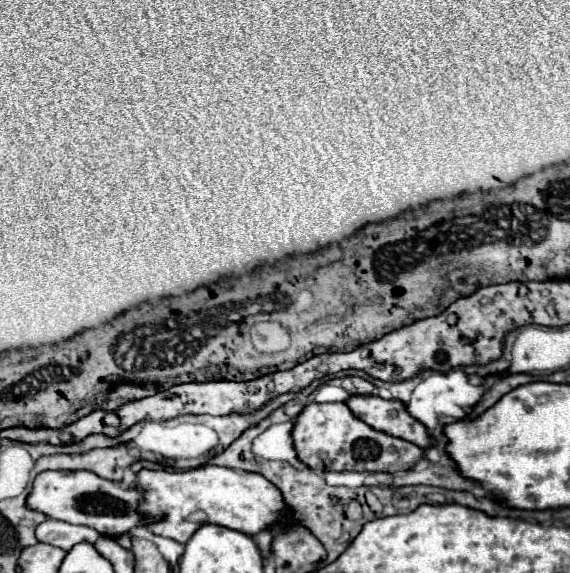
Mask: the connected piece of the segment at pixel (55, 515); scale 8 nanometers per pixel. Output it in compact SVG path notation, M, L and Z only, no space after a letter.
M42 471L34 479L32 491L26 497L26 507L44 513L50 519L86 525L106 537L118 537L148 521L142 513L136 511L140 499L140 491L122 487L120 483L102 479L90 471Z

